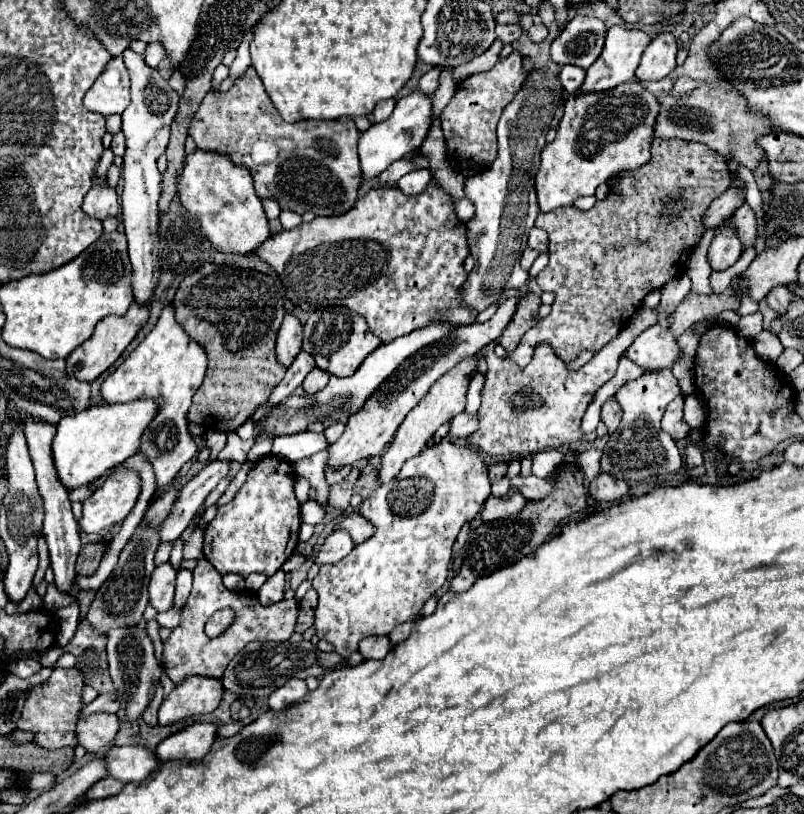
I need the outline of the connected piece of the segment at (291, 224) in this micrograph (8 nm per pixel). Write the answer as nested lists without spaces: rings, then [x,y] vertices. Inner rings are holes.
[[[283,210],[281,216],[279,216],[279,220],[281,220],[283,228],[287,228],[287,230],[289,230],[289,228],[295,228],[295,226],[301,224],[301,216],[295,214],[295,212],[291,212],[291,210]]]

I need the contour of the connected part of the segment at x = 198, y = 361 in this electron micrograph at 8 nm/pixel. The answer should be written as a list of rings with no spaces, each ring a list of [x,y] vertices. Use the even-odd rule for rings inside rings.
[[[165,306],[155,328],[147,338],[117,366],[101,384],[101,398],[105,404],[123,404],[133,400],[153,400],[157,404],[157,414],[145,428],[139,444],[139,454],[143,454],[157,478],[157,488],[167,486],[175,474],[197,454],[197,444],[187,430],[187,410],[195,390],[201,386],[207,370],[207,356],[203,348],[193,342],[173,318],[173,308]]]

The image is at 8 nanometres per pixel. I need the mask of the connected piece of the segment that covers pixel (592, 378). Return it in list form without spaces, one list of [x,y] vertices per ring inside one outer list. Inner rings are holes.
[[[655,310],[635,312],[631,316],[631,322],[627,322],[627,326],[615,338],[615,342],[599,350],[593,356],[593,360],[587,362],[577,372],[567,370],[567,366],[561,362],[561,358],[553,352],[553,348],[547,342],[535,346],[533,360],[525,368],[515,366],[507,358],[499,358],[493,352],[495,342],[489,342],[483,348],[485,359],[480,358],[478,361],[478,372],[487,373],[487,382],[481,392],[483,402],[477,412],[479,428],[469,438],[465,438],[465,444],[479,450],[481,454],[489,454],[497,460],[507,460],[507,462],[515,458],[523,460],[525,456],[533,456],[547,448],[571,446],[581,438],[579,432],[581,418],[585,408],[591,404],[595,392],[615,376],[617,362],[625,354],[633,338],[641,334],[645,328],[653,326],[655,322],[657,322]]]

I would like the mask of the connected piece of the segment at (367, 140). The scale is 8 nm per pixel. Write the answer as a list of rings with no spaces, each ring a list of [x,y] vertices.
[[[411,92],[409,96],[399,98],[393,114],[385,122],[373,124],[369,130],[361,132],[359,136],[359,162],[361,162],[363,180],[371,180],[379,176],[395,160],[401,160],[403,156],[411,154],[411,150],[419,148],[423,138],[427,136],[431,120],[433,120],[433,114],[431,114],[429,96],[423,96],[421,92]]]

